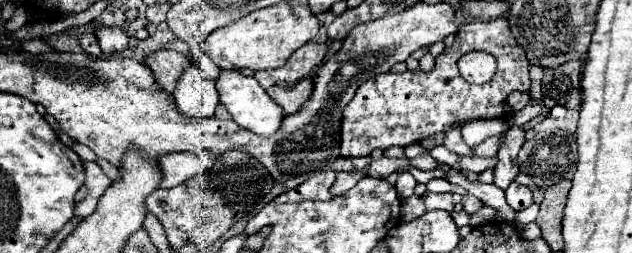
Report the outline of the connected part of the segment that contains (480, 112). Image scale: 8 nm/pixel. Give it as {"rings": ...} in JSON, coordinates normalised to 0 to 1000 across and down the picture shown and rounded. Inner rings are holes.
{"rings":[[[785,71],[778,87],[744,87],[722,134],[718,174],[690,229],[684,285],[608,285],[566,340],[560,387],[541,435],[538,609],[544,625],[585,617],[592,585],[611,593],[617,577],[658,569],[677,545],[677,530],[706,522],[709,506],[744,474],[804,458],[807,427],[801,419],[801,379],[813,356],[839,356],[835,269],[839,253],[829,229],[829,206],[816,182],[801,71]],[[750,198],[772,206],[785,229],[788,277],[769,332],[741,332],[725,285],[725,229]]]}

